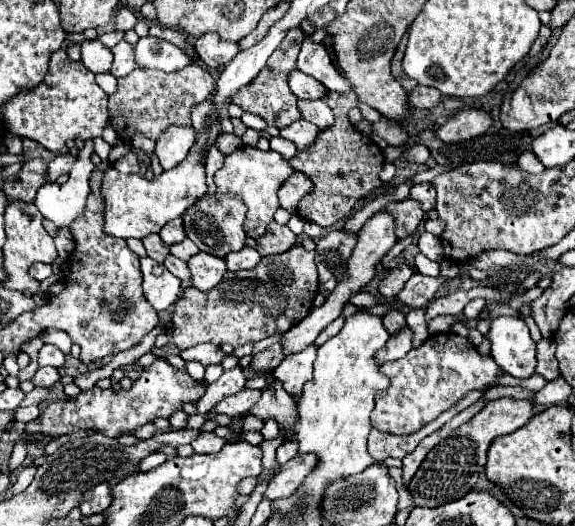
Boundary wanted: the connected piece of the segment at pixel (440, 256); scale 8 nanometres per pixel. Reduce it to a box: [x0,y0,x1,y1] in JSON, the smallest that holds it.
[418,232,444,262]

